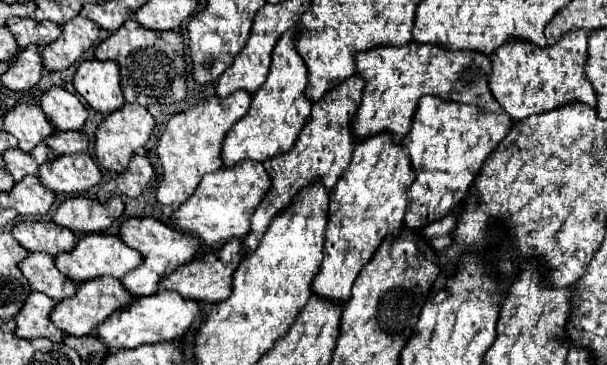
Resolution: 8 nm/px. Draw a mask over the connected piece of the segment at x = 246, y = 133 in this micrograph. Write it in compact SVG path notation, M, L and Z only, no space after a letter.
M287 30L273 48L273 60L271 70L265 80L265 84L253 94L253 102L249 112L227 132L227 140L223 142L223 160L225 166L233 166L235 162L243 160L267 160L275 154L287 152L295 138L299 136L299 130L303 128L305 120L311 114L311 100L305 96L305 88L309 82L307 68L303 58L297 54L295 48L297 30Z

